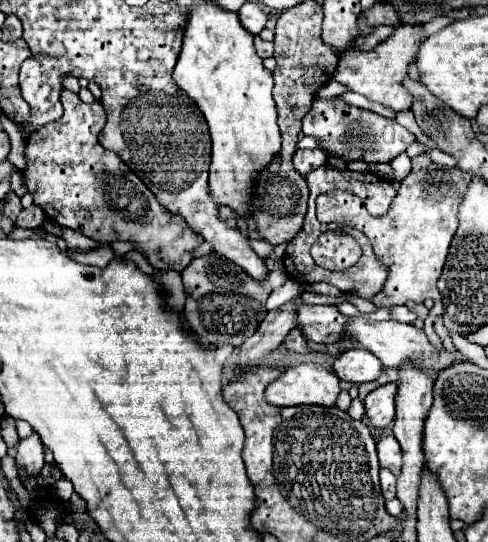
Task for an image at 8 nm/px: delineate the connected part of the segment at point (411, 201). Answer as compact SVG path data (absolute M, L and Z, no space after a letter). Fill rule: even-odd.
M430 163L428 167L410 173L394 201L390 211L384 217L370 217L364 203L348 191L328 191L322 193L316 201L318 221L324 225L352 225L366 233L370 239L376 257L384 257L384 265L390 275L384 285L384 292L379 292L372 303L378 308L404 305L406 301L422 303L424 299L440 299L436 281L446 263L448 247L458 229L458 207L472 175L460 171L458 167L444 167Z

